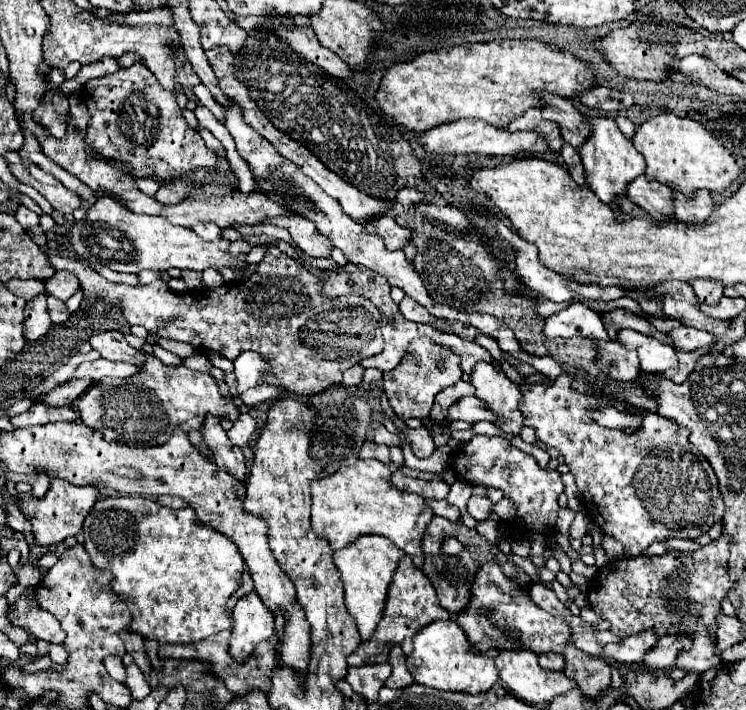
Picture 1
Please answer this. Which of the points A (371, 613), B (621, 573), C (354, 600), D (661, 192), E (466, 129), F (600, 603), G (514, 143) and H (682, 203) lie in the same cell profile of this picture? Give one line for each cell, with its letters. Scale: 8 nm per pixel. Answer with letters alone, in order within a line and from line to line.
A C
B F
D
E G
H

